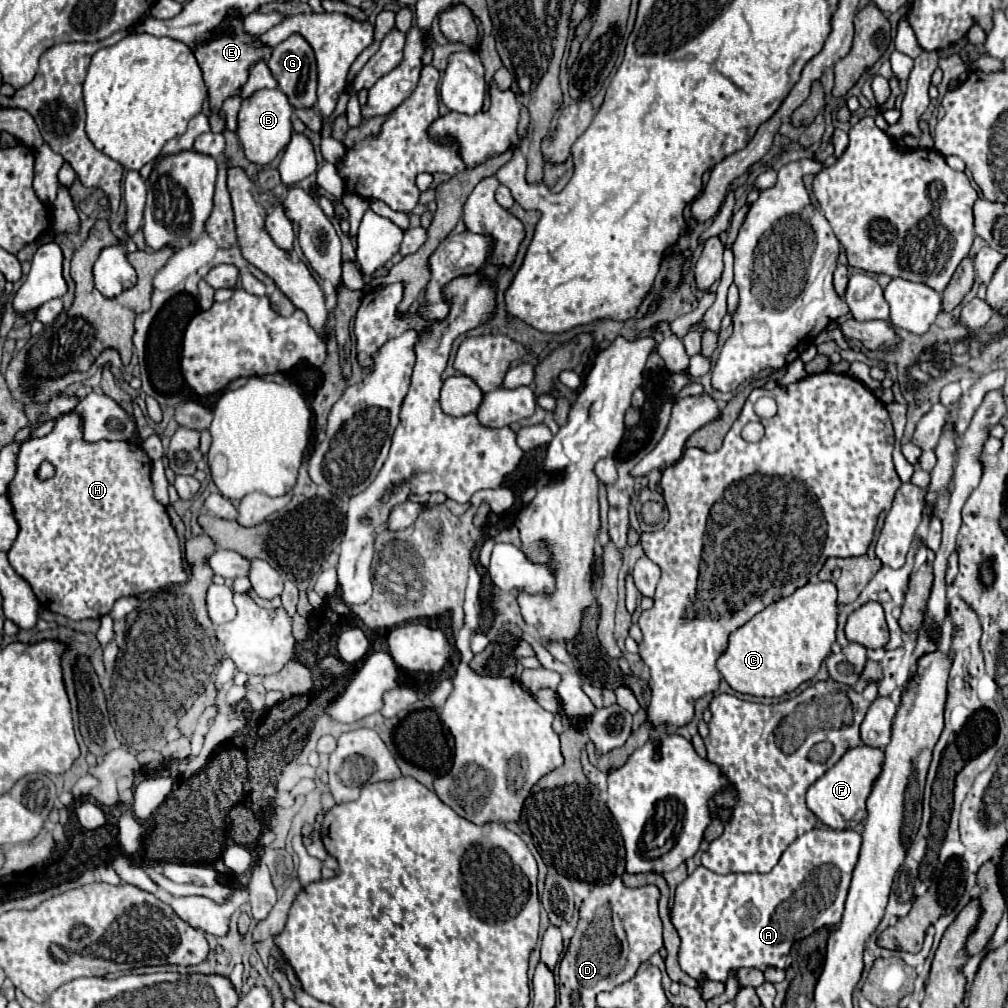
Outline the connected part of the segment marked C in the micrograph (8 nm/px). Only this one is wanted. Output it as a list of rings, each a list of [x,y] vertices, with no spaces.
[[[808,582],[732,632],[728,648],[716,664],[728,686],[750,696],[784,696],[814,678],[836,642],[836,592],[832,582]]]

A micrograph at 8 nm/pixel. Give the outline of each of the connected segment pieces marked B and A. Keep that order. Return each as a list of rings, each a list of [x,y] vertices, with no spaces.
[[[258,90],[254,96],[242,102],[242,108],[238,112],[238,140],[246,152],[246,158],[254,164],[266,166],[270,164],[276,154],[286,148],[292,134],[292,106],[288,104],[288,98],[282,90]]]
[[[814,828],[810,830],[808,834],[800,836],[798,840],[794,840],[788,850],[782,854],[780,862],[776,864],[776,868],[768,874],[716,874],[704,866],[698,866],[678,888],[676,888],[676,896],[674,896],[674,906],[672,906],[672,914],[670,914],[670,920],[682,940],[680,944],[680,952],[678,952],[678,962],[680,962],[680,968],[682,972],[686,972],[688,976],[692,978],[698,978],[702,972],[708,974],[708,980],[716,980],[716,982],[726,982],[728,978],[728,972],[732,968],[738,968],[738,966],[756,966],[760,970],[764,970],[766,966],[776,966],[776,968],[788,968],[790,966],[790,950],[794,942],[810,936],[814,930],[822,928],[822,926],[836,926],[840,920],[842,920],[842,912],[844,912],[844,900],[846,900],[846,894],[848,894],[848,886],[850,886],[850,876],[852,876],[852,870],[856,866],[856,860],[858,860],[858,852],[860,852],[860,844],[862,844],[862,838],[856,830],[822,830],[822,828]]]

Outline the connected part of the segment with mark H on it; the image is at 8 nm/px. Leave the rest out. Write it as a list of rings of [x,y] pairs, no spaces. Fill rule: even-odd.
[[[70,414],[66,418],[62,418],[52,434],[48,434],[46,438],[38,438],[38,440],[30,440],[24,442],[20,448],[20,456],[18,456],[18,470],[14,480],[8,486],[8,496],[10,496],[10,504],[12,510],[16,514],[16,524],[20,526],[16,542],[10,546],[8,550],[8,560],[10,566],[32,586],[38,602],[44,608],[50,608],[56,614],[62,614],[70,620],[86,620],[86,618],[100,618],[104,614],[110,614],[112,606],[116,600],[120,598],[128,598],[128,596],[138,596],[142,592],[148,590],[160,590],[168,584],[180,584],[186,582],[188,578],[188,570],[184,564],[184,554],[176,536],[176,530],[166,514],[166,508],[154,498],[152,494],[152,482],[150,482],[150,468],[152,468],[152,460],[148,458],[148,454],[142,450],[142,446],[132,444],[132,442],[94,442],[88,444],[82,440],[82,426],[80,426],[80,418],[76,414]],[[42,462],[50,462],[54,466],[54,476],[48,480],[40,480],[38,478],[38,468]]]

